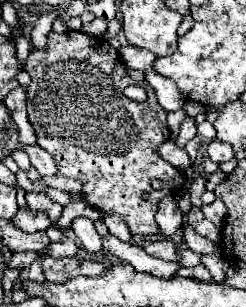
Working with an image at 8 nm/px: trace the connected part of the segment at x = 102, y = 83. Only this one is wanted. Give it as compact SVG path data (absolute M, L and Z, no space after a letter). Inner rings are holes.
M82 31L48 33L46 49L32 49L24 69L32 77L32 83L28 85L28 119L36 131L38 145L54 157L58 175L78 179L84 185L82 199L106 215L120 215L132 235L156 235L154 215L158 211L158 203L164 195L180 195L186 175L166 163L158 153L158 147L168 141L170 131L166 127L166 111L156 103L152 87L142 81L140 87L146 89L148 99L142 103L128 99L122 91L126 85L134 85L134 79L126 73L126 65L118 51L102 37L90 37ZM154 177L166 181L162 191L152 189L150 181ZM146 191L150 195L148 201L142 199L142 193Z

